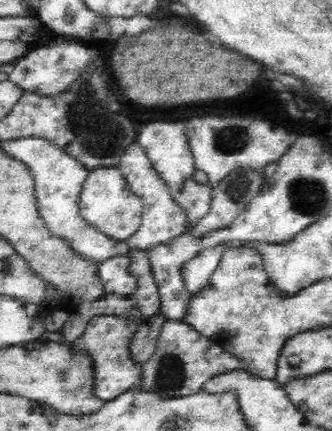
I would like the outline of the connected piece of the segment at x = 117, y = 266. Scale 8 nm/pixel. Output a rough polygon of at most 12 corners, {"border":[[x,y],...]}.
{"border":[[126,254],[97,262],[103,292],[127,296],[137,281]]}

